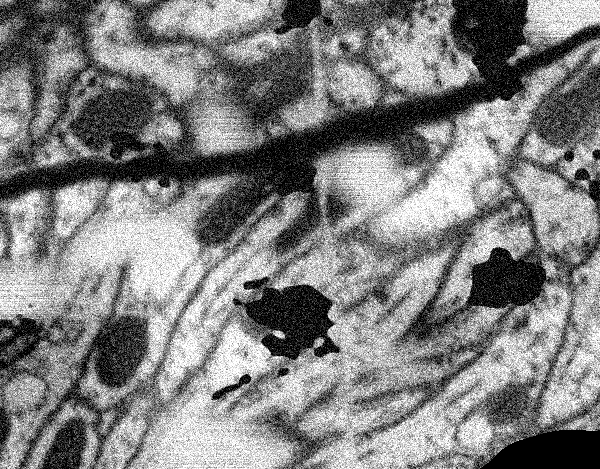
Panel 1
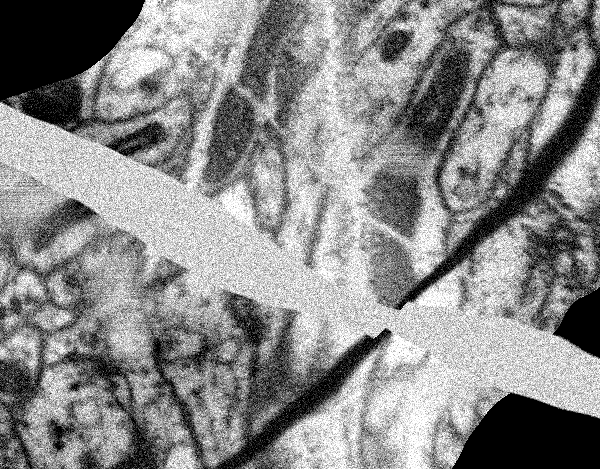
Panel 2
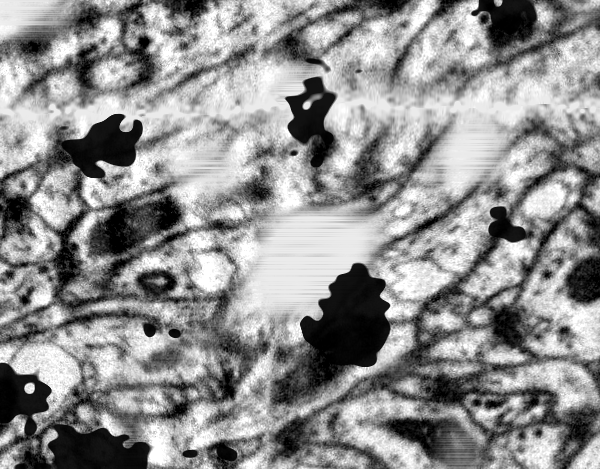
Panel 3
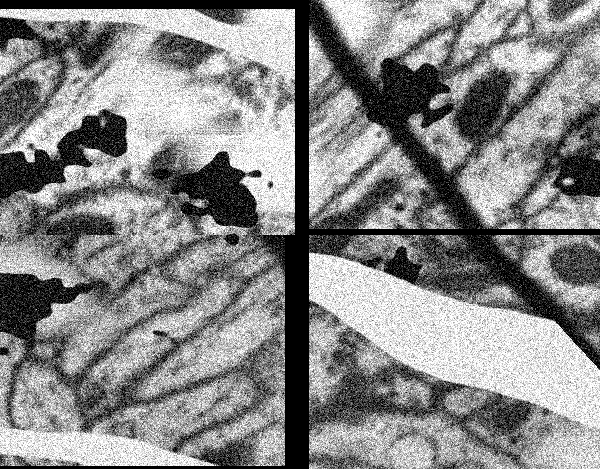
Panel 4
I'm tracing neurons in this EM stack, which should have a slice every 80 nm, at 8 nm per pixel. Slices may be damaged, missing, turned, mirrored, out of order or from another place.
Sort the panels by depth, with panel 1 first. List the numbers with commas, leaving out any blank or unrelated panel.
1, 4, 3, 2

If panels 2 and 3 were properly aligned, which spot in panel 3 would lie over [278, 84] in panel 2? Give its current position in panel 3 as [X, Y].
[241, 370]

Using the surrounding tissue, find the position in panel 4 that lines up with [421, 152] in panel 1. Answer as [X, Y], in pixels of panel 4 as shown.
[177, 42]

